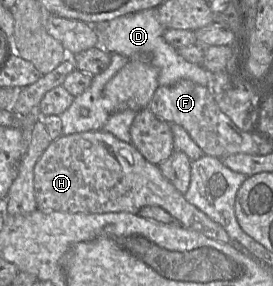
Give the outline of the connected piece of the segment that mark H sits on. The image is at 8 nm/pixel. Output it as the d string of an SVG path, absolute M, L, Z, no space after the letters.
M103 130L62 135L52 140L35 164L34 191L38 209L63 213L138 214L145 206L159 206L183 227L230 244L244 255L257 260L242 245L231 240L221 225L190 204L164 177L158 165L148 162L131 143L121 141Z

